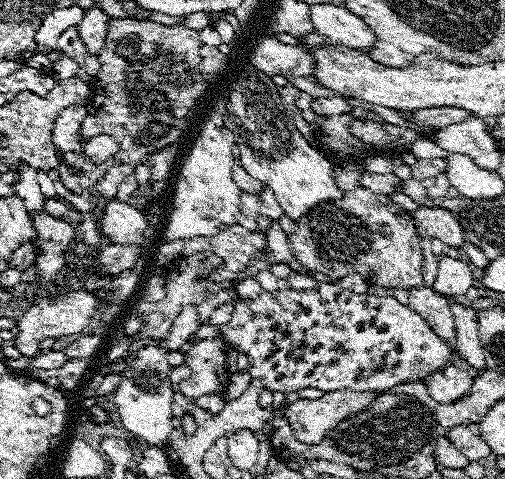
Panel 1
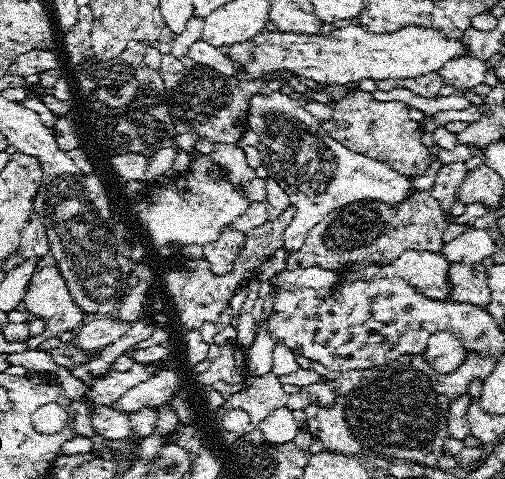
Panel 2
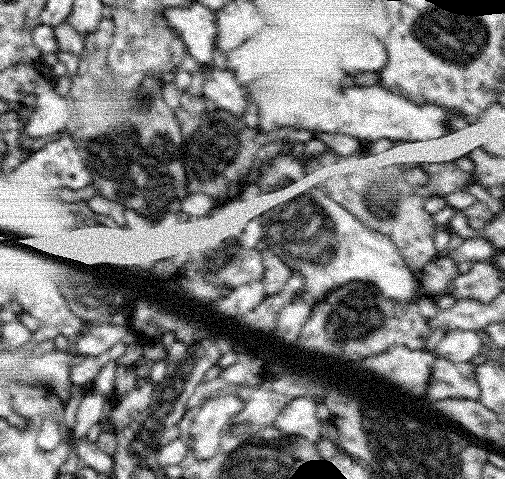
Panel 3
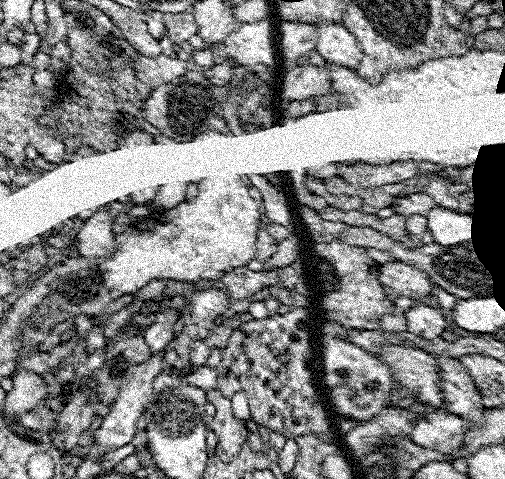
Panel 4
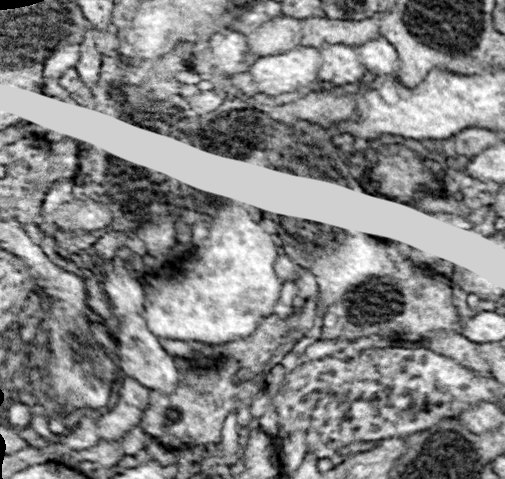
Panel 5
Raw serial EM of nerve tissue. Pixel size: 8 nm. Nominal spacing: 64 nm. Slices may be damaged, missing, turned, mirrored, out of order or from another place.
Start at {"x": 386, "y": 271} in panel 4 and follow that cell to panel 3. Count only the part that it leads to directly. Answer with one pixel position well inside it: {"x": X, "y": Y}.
{"x": 483, "y": 281}

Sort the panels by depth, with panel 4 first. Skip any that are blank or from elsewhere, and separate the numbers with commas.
4, 1, 5, 2, 3

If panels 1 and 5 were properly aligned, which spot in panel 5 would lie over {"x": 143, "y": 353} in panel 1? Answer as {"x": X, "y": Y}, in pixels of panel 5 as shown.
{"x": 206, "y": 457}

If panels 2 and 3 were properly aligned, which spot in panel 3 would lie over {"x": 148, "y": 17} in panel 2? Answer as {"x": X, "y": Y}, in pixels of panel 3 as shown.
{"x": 174, "y": 41}

